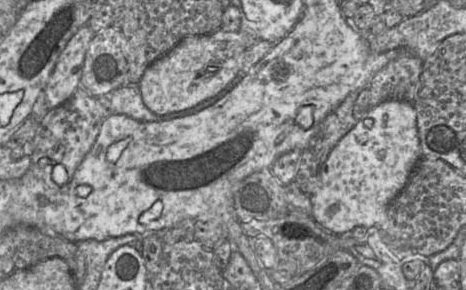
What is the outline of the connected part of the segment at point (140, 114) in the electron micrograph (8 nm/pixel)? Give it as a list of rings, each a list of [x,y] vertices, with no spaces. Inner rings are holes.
[[[240,70],[237,76],[218,94],[198,103],[196,106],[167,115],[158,115],[150,111],[143,103],[137,85],[121,86],[112,91],[109,98],[112,104],[113,114],[125,115],[140,122],[165,121],[191,115],[213,105],[216,101],[229,93],[243,77],[244,73]]]

